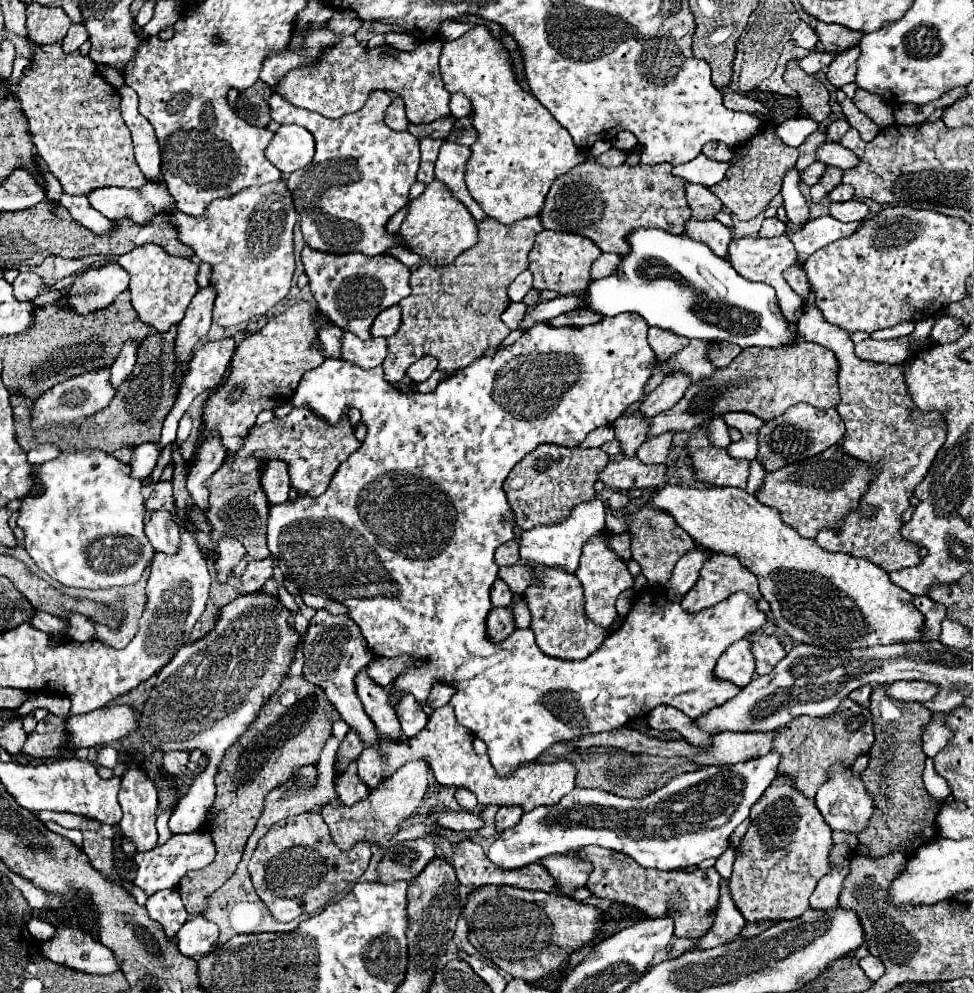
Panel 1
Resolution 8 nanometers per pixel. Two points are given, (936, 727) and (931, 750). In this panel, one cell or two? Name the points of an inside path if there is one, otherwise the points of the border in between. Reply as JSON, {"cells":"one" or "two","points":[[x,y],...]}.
{"cells":"one","points":[[937,739]]}

